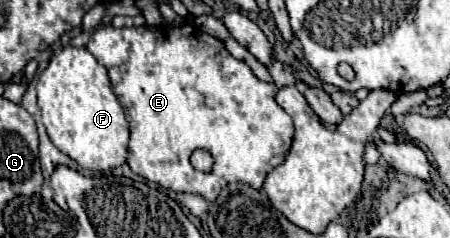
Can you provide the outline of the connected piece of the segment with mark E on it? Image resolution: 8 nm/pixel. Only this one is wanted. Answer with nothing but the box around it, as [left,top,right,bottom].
[86,23,294,201]

